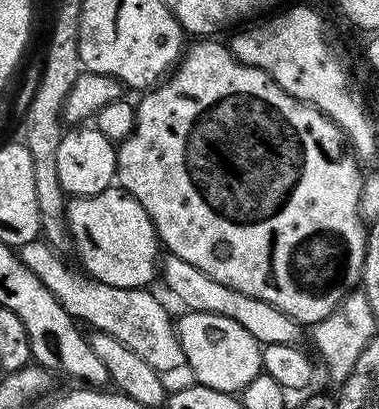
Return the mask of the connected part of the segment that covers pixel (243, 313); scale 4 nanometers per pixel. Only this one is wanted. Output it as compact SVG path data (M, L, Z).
M168 253L159 262L158 273L162 281L164 277L165 287L185 305L183 307L185 310L226 315L226 319L234 319L234 323L246 327L246 331L250 331L250 335L254 335L254 339L260 342L261 346L274 343L300 345L303 337L304 339L306 337L300 322L278 311L274 303L266 303L266 299L254 299L250 295L242 295L242 291L234 291L234 287L226 287L226 283L218 283L218 279L210 279L206 271L198 271L198 267L186 263L186 259L178 259L178 255Z

